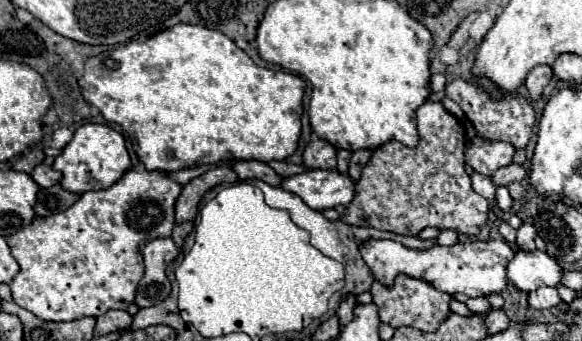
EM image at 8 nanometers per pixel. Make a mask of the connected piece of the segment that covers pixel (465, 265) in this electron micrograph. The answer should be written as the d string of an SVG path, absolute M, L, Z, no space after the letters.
M369 238L359 246L359 252L365 264L371 268L371 274L383 286L393 286L393 280L399 274L419 278L429 282L433 288L439 288L447 294L463 292L467 296L487 296L499 294L507 286L505 268L513 258L515 250L505 240L489 242L457 242L453 246L431 246L427 250L413 250L393 240L375 240Z

